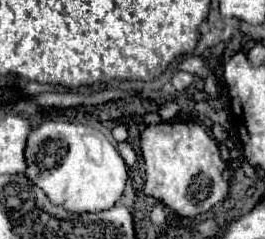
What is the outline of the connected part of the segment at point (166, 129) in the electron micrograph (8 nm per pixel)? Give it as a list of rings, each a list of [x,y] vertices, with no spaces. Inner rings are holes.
[[[194,121],[161,122],[148,125],[140,134],[140,150],[146,166],[146,184],[142,191],[146,196],[160,198],[164,204],[174,208],[180,216],[198,216],[210,210],[216,202],[220,202],[228,194],[228,182],[224,180],[226,162],[220,158],[218,142],[210,136],[206,129]]]

